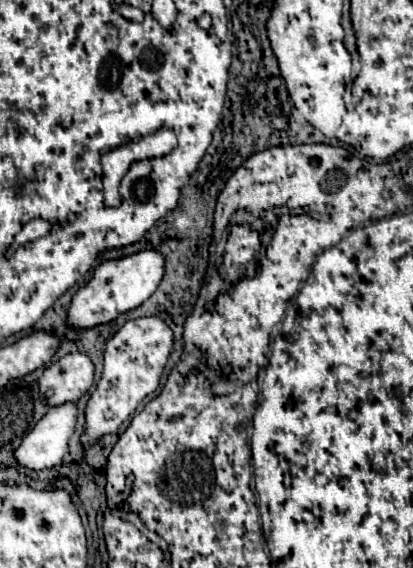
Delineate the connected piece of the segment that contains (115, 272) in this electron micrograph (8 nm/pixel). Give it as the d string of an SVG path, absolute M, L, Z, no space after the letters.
M142 250L118 260L106 260L96 270L86 286L82 286L68 310L68 324L74 328L92 328L96 324L112 322L116 314L138 308L144 300L148 300L156 286L160 284L166 270L166 260L158 250Z

